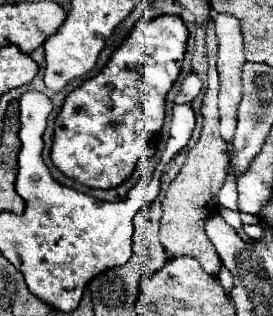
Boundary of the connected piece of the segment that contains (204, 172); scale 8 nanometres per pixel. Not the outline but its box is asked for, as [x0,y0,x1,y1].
[160,19,228,275]

